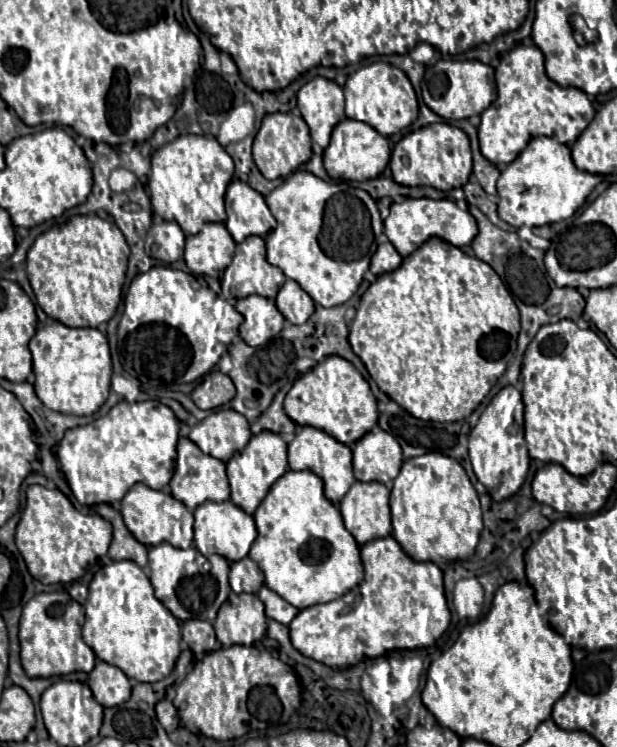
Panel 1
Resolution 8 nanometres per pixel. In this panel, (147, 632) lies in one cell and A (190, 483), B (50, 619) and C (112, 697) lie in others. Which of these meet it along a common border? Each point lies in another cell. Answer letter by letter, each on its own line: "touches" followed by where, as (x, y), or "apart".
A: apart
B: touches (82, 637)
C: touches (117, 667)

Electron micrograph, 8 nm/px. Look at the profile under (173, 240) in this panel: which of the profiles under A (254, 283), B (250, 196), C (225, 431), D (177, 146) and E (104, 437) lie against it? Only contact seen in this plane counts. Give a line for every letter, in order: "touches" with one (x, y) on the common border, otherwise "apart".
A: apart
B: apart
C: apart
D: touches (174, 222)
E: apart

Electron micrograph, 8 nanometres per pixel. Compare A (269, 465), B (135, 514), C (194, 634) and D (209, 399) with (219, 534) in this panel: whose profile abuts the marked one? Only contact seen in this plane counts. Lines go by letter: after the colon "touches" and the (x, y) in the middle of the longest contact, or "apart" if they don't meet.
A: touches (240, 508)
B: touches (192, 527)
C: apart
D: apart

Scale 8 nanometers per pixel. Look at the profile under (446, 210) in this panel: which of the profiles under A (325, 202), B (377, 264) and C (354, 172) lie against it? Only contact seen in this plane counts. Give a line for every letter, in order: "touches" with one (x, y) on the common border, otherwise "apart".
A: touches (383, 226)
B: touches (394, 246)
C: apart

